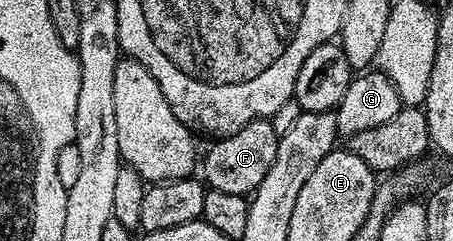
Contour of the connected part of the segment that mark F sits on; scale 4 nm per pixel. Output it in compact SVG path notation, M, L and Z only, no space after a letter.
M253 119L240 133L226 135L211 142L210 152L200 159L200 175L207 188L220 193L249 196L268 177L272 161L276 161L278 134L270 119Z

